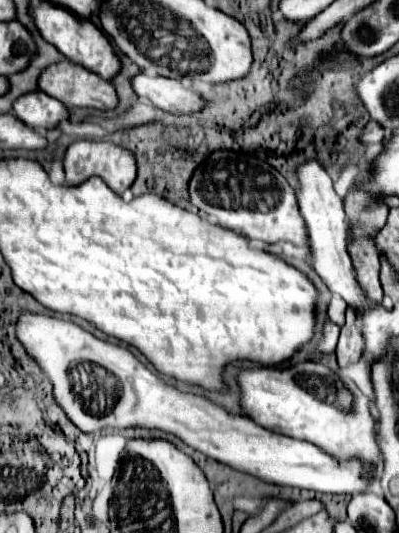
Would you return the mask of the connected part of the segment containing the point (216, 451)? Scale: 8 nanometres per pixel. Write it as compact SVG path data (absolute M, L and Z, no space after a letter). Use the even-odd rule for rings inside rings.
M23 314L17 324L17 338L27 348L27 354L33 356L51 378L55 400L65 410L67 418L83 432L107 426L155 428L171 432L205 456L265 482L327 494L355 494L371 486L369 480L361 478L371 466L359 460L337 462L311 442L269 432L249 418L227 414L221 406L215 406L203 396L179 392L157 374L149 372L129 350L99 340L69 320Z

